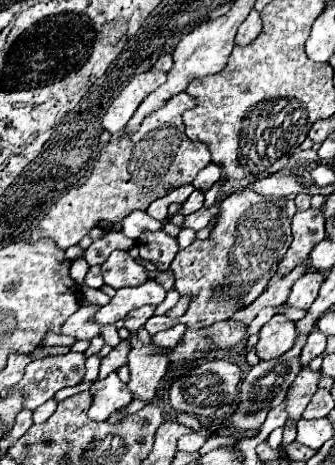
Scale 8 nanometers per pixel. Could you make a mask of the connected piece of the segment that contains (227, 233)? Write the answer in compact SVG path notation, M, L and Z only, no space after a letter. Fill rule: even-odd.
M244 188L242 194L230 194L220 206L220 214L216 216L210 236L206 240L196 238L188 248L178 250L170 264L170 270L176 276L174 288L180 292L180 296L192 296L188 312L184 312L180 320L172 320L170 316L152 316L144 328L154 336L156 332L168 330L174 324L204 328L230 318L264 292L290 242L292 234L284 198L260 196L248 188Z

